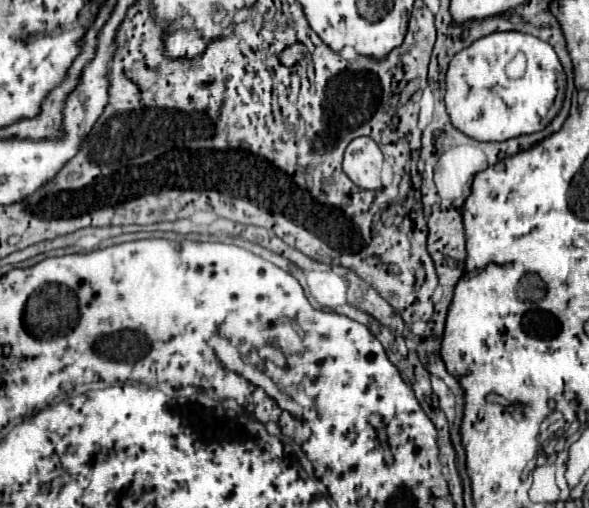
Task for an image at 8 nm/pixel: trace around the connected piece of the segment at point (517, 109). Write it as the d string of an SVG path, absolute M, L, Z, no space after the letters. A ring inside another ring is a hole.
M506 31L506 33L492 33L488 37L482 37L480 41L474 41L468 49L462 49L460 53L454 55L450 61L445 76L445 105L452 125L462 131L464 135L476 139L476 141L506 141L512 137L520 137L526 133L536 133L542 131L550 121L558 115L562 103L564 103L564 93L566 93L566 75L560 65L560 59L556 51L550 47L550 43L518 33L518 31ZM522 51L526 55L526 73L522 79L508 79L504 73L506 63Z

